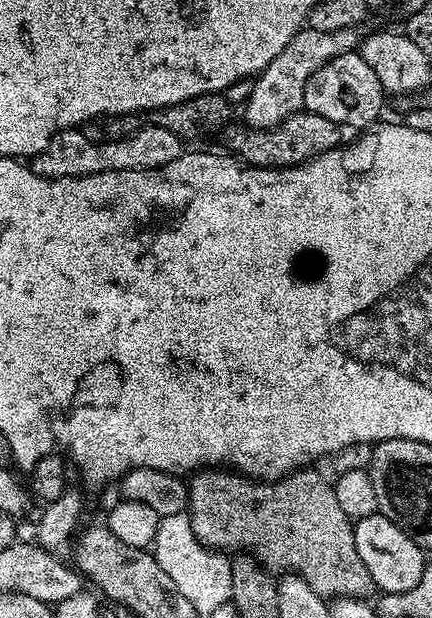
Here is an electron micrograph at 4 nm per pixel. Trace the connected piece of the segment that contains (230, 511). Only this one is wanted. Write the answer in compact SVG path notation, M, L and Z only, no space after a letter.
M200 468L190 475L187 509L193 536L211 551L242 552L256 558L272 575L299 574L325 600L366 599L373 590L369 568L357 556L353 519L341 508L337 492L315 468L300 468L274 480L256 480L231 468Z

